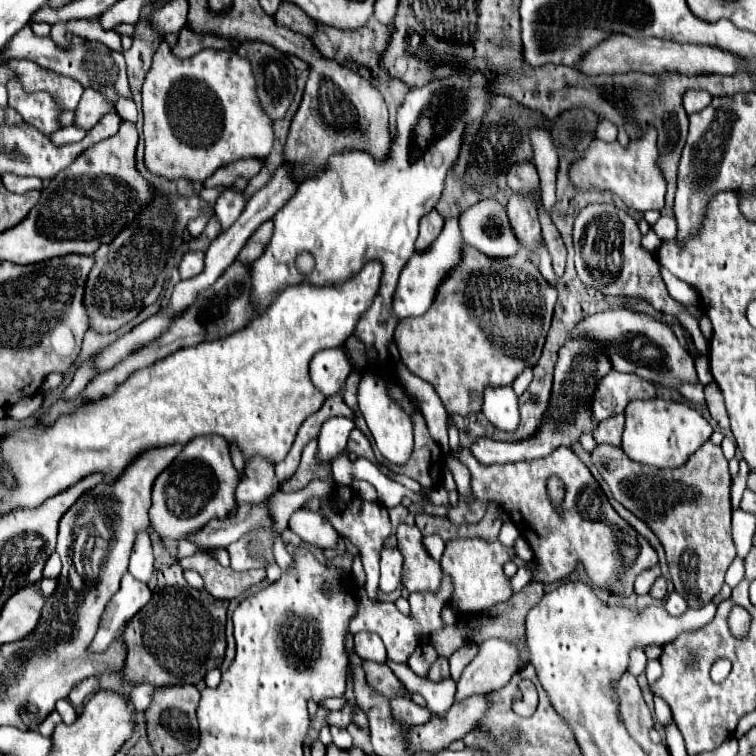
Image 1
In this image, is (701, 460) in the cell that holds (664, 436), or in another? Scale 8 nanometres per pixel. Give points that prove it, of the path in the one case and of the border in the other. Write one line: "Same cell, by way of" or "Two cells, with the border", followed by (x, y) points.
Two cells, with the border (620, 447), (632, 461), (639, 464), (656, 466), (658, 469), (677, 469), (685, 466), (691, 459), (691, 456), (705, 442), (710, 440)

